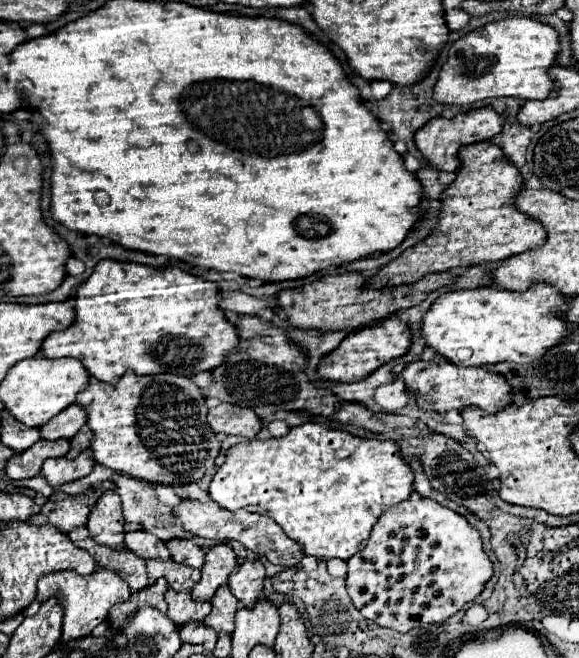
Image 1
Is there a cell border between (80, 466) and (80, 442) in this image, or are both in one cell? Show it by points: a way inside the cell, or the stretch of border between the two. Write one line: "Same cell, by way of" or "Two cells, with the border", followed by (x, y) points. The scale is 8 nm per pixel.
Two cells, with the border (66, 456), (67, 459), (74, 459), (76, 456), (79, 456), (79, 453), (82, 453), (83, 451), (85, 451), (85, 449), (89, 448)

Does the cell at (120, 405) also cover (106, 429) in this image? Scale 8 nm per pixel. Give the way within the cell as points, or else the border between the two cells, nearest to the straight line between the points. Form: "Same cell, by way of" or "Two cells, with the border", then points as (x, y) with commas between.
Same cell, by way of (106, 407)

